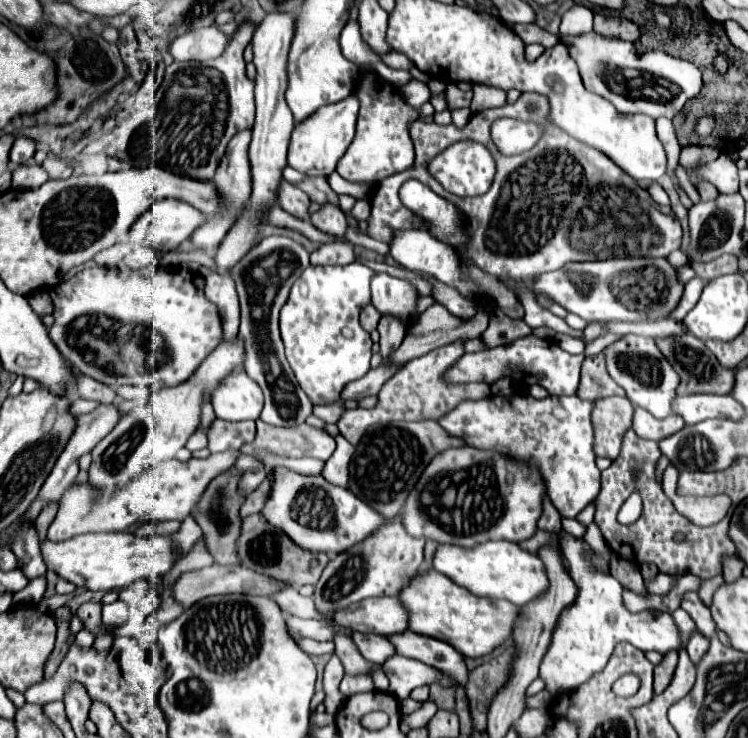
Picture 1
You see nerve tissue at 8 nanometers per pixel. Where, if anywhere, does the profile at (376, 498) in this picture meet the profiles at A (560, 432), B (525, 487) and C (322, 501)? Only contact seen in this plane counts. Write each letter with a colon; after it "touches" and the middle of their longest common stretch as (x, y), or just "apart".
A: touches (449, 434)
B: touches (421, 474)
C: touches (368, 504)

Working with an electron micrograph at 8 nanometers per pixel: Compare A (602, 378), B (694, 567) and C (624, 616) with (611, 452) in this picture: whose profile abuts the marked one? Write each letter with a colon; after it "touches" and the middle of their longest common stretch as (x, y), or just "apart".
A: touches (609, 396)
B: touches (621, 444)
C: apart

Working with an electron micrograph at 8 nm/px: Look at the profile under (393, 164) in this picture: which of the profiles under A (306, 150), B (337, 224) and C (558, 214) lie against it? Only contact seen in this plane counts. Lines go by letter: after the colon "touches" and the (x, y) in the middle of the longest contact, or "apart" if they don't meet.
A: touches (354, 129)
B: apart
C: touches (414, 153)

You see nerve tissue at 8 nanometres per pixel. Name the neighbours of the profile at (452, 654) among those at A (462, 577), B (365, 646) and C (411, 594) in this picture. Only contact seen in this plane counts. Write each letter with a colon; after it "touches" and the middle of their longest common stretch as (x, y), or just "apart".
A: apart
B: touches (393, 644)
C: touches (438, 639)

